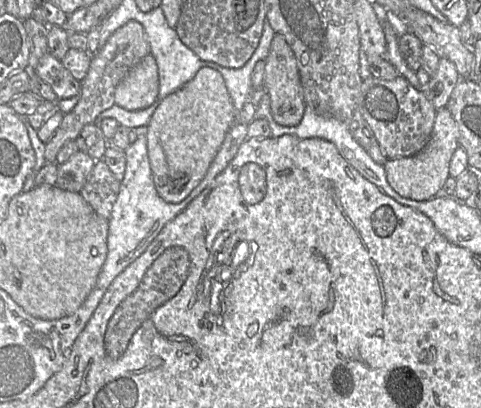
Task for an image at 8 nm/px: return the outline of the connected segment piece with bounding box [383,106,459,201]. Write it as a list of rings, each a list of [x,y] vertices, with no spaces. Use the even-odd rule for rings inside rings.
[[[448,108],[436,111],[433,130],[426,146],[416,155],[388,159],[384,170],[389,185],[400,196],[416,201],[429,200],[440,194],[449,177],[449,166],[453,153],[459,146],[458,127]]]

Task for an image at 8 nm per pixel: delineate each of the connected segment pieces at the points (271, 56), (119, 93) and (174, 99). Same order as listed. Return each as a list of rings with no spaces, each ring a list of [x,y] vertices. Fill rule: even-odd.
[[[276,33],[266,58],[264,88],[270,97],[271,114],[277,124],[285,127],[298,125],[304,114],[303,88],[294,52],[284,36]]]
[[[148,54],[133,66],[115,89],[115,105],[128,111],[150,107],[158,98],[159,75],[155,58]]]
[[[202,67],[192,80],[159,103],[147,125],[146,139],[155,188],[164,201],[179,203],[200,183],[234,123],[235,109],[223,77],[212,68]]]

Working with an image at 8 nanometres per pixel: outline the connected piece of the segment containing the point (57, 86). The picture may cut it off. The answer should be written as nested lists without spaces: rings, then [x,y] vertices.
[[[49,52],[38,60],[34,73],[51,86],[59,100],[80,95],[81,82],[77,81],[64,68],[61,61],[54,58]]]

